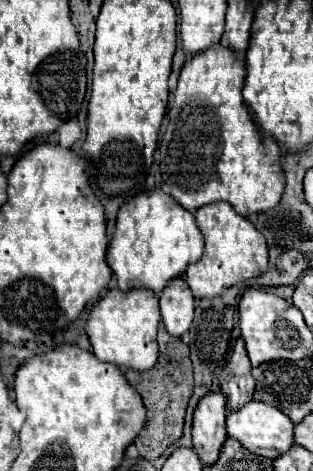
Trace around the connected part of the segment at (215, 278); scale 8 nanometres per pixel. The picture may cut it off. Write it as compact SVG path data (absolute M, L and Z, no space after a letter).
M213 202L201 206L195 212L195 220L205 238L205 250L201 260L193 262L185 270L185 282L193 290L195 298L215 298L225 288L255 278L267 270L267 244L263 234L249 222L249 218L237 214L229 202Z

